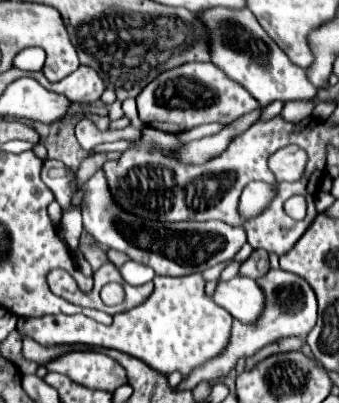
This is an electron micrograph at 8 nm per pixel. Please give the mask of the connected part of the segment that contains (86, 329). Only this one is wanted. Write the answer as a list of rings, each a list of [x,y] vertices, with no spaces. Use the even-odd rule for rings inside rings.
[[[200,273],[182,277],[182,283],[176,283],[176,277],[154,277],[152,295],[142,305],[116,313],[114,323],[108,327],[84,315],[46,315],[40,319],[18,319],[18,333],[22,339],[30,337],[44,347],[84,343],[90,347],[118,349],[144,361],[162,375],[180,371],[182,379],[186,379],[198,365],[218,357],[230,343],[232,315],[206,295],[204,285],[206,281]]]

